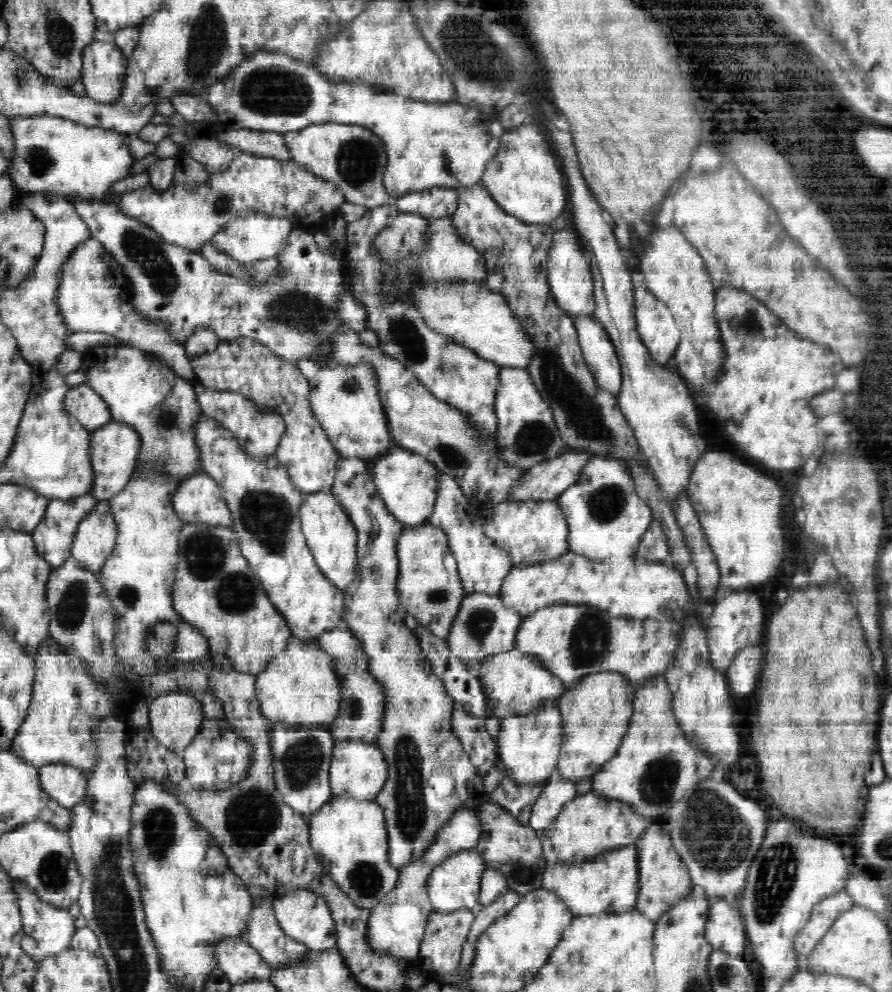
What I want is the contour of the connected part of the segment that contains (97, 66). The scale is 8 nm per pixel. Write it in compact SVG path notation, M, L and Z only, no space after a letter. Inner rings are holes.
M94 38L82 51L82 83L88 97L100 103L113 103L121 93L128 70L127 57L113 39Z

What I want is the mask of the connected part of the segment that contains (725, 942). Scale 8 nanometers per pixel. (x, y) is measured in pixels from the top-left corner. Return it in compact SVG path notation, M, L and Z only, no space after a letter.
M732 899L712 901L705 937L713 950L721 950L733 956L744 955L748 942L745 924L742 924L740 915L736 901Z

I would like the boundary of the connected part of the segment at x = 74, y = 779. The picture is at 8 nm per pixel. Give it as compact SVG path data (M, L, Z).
M62 763L45 764L39 768L39 777L52 800L64 808L72 808L87 800L90 781L79 768Z

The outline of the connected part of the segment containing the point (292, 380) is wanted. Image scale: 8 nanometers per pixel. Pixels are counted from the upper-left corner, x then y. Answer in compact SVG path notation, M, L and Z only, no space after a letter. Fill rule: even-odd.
M248 337L222 340L216 350L190 357L196 381L217 391L241 392L261 409L274 410L283 417L285 432L277 446L276 458L286 467L293 487L302 494L332 488L340 455L325 431L313 416L309 399L309 381L295 362L287 361L278 353Z

